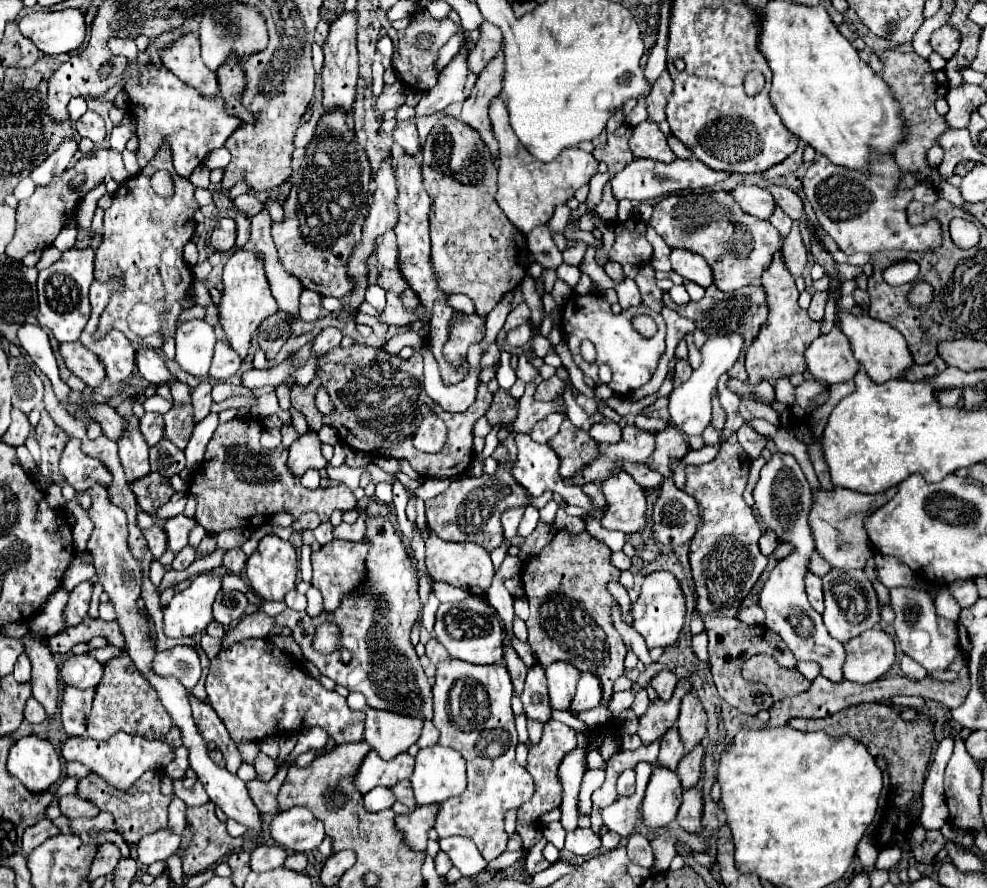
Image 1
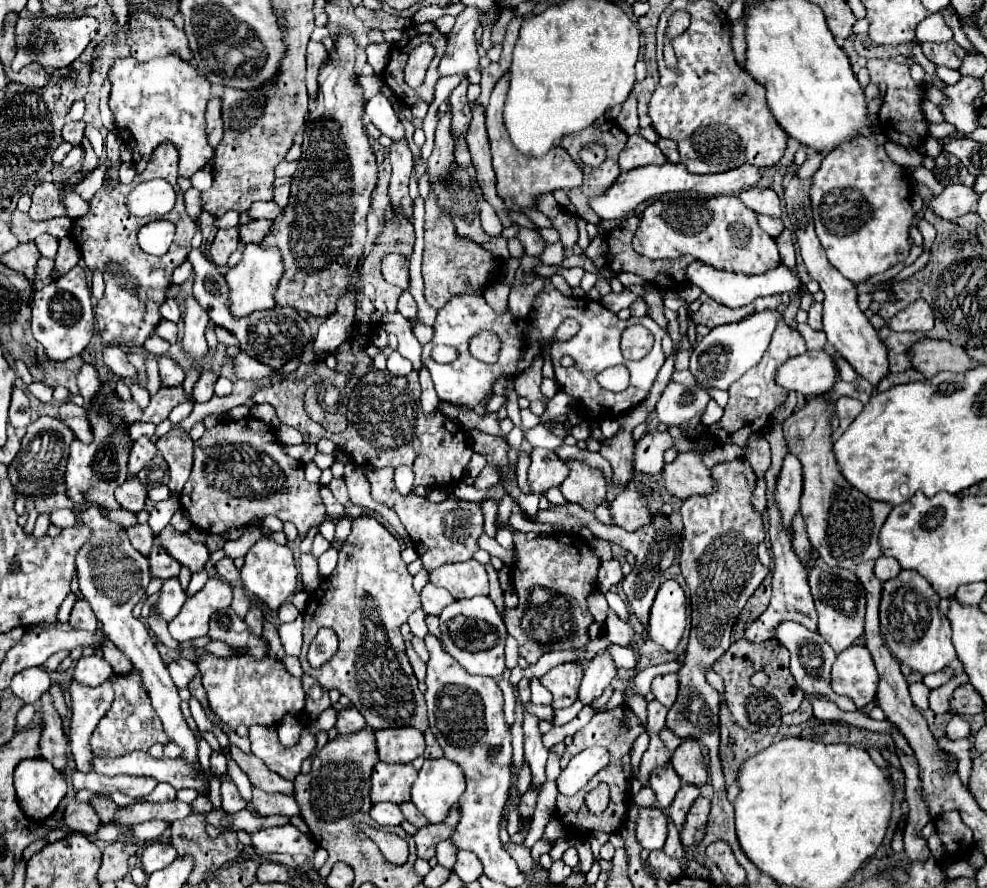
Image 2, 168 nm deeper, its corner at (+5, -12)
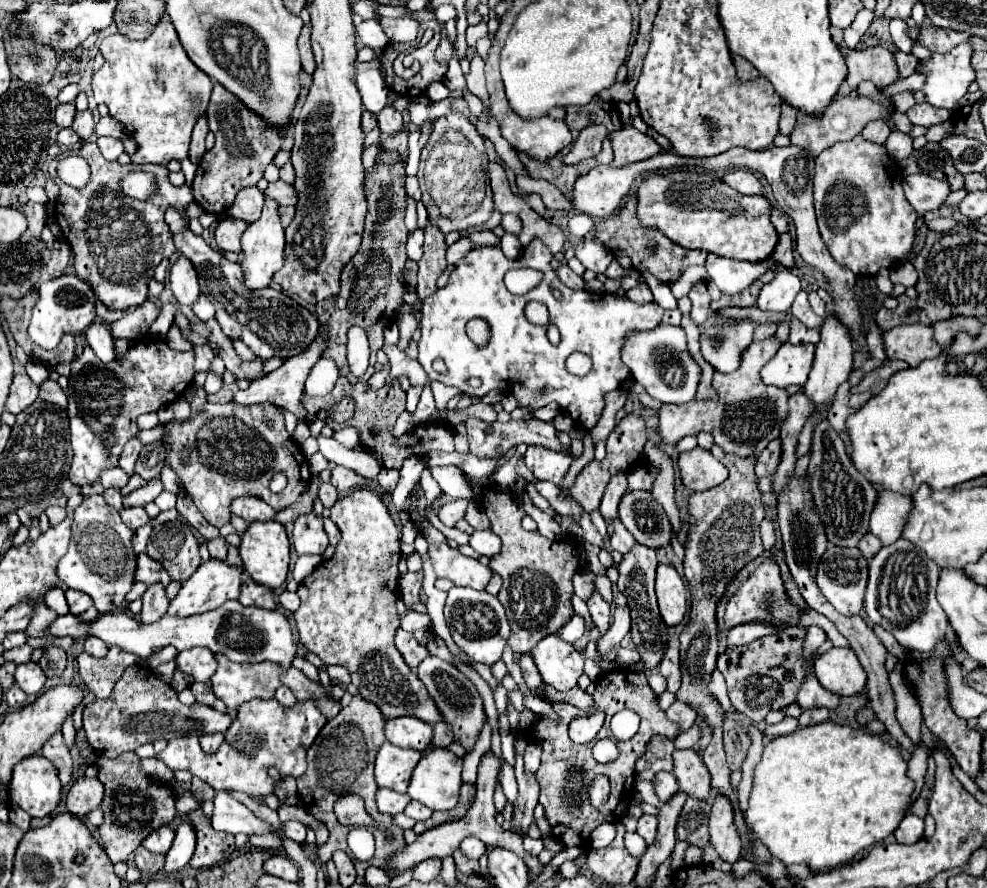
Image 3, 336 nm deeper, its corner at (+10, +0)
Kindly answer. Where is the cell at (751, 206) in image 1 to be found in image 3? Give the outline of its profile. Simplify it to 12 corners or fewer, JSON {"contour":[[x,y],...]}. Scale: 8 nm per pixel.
{"contour":[[778,208],[772,210],[772,224],[778,234],[788,232],[788,218]]}

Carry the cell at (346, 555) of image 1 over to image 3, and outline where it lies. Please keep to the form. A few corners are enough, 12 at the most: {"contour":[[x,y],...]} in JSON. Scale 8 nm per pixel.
{"contour":[[300,516],[292,542],[298,554],[322,555],[329,545],[322,516]]}

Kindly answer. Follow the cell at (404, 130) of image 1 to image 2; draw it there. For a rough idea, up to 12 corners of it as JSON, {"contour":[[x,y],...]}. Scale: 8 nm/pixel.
{"contour":[[385,94],[365,106],[365,114],[393,142],[405,128]]}

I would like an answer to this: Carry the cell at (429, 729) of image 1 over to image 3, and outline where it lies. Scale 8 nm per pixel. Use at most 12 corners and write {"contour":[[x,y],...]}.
{"contour":[[444,722],[434,726],[436,748],[448,748],[454,742],[452,730]]}

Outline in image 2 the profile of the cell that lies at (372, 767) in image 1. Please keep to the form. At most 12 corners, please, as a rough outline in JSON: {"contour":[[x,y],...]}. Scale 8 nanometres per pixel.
{"contour":[[377,762],[369,798],[407,802],[417,770]]}

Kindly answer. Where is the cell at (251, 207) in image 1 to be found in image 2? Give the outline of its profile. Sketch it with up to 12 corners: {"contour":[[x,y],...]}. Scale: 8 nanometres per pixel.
{"contour":[[255,202],[247,216],[251,220],[273,220],[283,210],[275,202]]}

